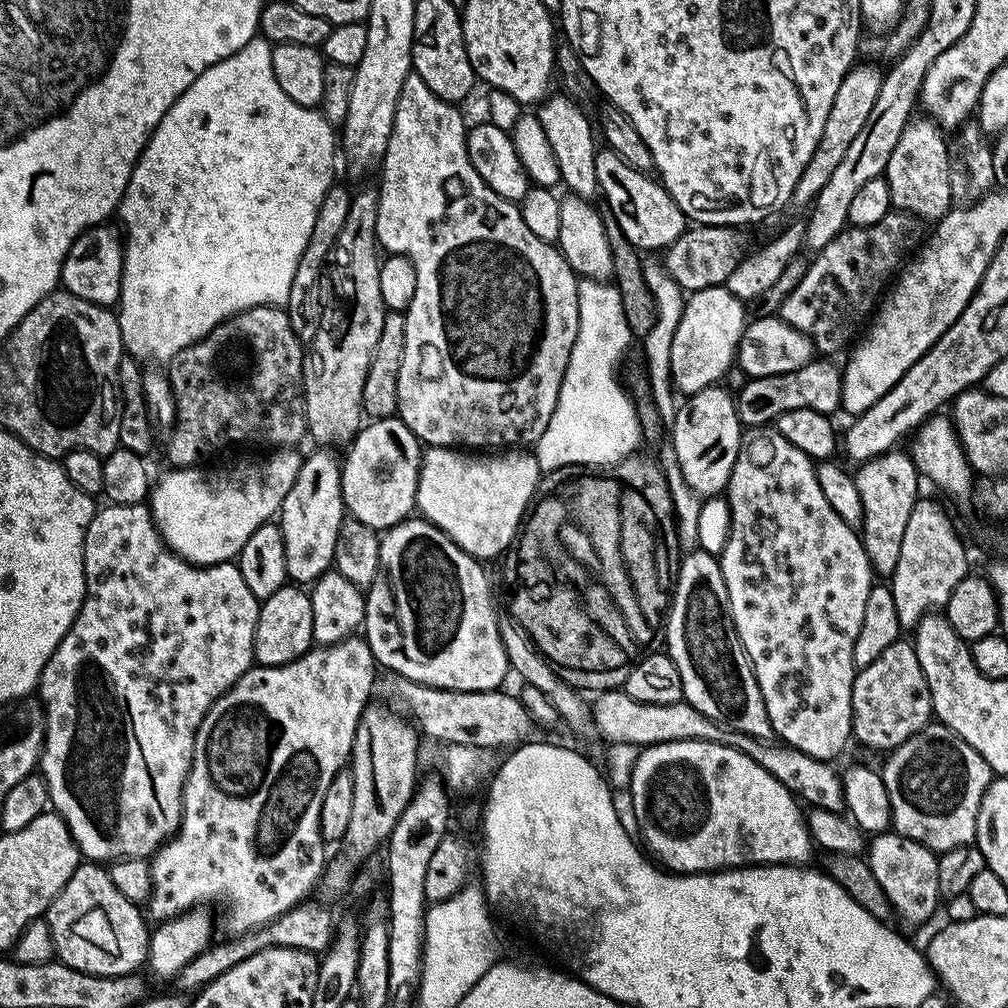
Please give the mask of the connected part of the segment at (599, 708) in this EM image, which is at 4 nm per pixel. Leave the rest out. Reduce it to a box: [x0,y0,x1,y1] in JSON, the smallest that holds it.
[591,690,844,813]

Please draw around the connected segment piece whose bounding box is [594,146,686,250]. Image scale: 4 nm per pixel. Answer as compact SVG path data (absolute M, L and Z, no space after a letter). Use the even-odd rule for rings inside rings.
M607 146L597 151L594 174L599 195L609 204L622 234L637 250L669 248L684 233L686 227L684 212L674 202L671 194L664 189L659 179L653 178L647 172L634 170L634 166L626 166L626 162L622 162L622 158L618 158L618 154L614 154Z

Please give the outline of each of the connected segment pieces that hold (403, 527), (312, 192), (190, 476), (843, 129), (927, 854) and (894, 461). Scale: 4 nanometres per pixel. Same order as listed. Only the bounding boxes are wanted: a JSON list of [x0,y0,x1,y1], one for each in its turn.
[[362,518,510,692],[118,34,338,366],[150,447,301,566],[791,63,884,205],[866,834,942,924],[854,450,922,578]]

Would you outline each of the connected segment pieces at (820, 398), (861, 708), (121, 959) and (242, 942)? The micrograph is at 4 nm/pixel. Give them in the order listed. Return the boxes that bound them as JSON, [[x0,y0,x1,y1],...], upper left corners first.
[[735,358,844,426],[852,638,933,753],[46,863,149,976],[178,902,338,990]]

